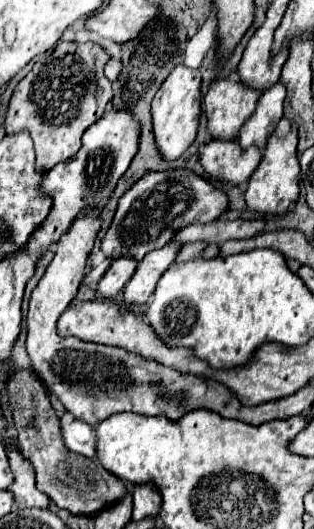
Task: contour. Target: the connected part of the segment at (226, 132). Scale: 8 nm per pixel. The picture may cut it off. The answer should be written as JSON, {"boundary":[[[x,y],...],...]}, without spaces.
{"boundary":[[[237,73],[215,77],[203,99],[209,137],[235,141],[243,123],[253,115],[259,95],[259,91],[239,83]]]}

